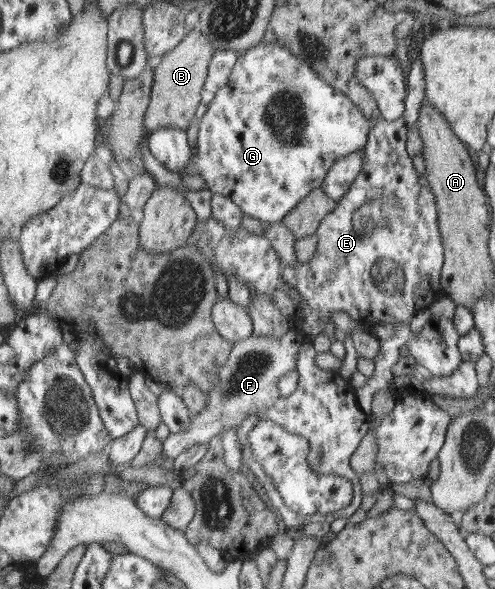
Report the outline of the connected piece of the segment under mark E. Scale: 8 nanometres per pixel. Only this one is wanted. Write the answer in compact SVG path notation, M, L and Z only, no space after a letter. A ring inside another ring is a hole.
M417 59L412 63L409 78L407 97L407 109L404 116L396 122L383 120L373 127L373 131L369 135L369 141L364 148L366 154L366 165L362 169L362 173L356 181L354 181L351 189L344 197L337 200L337 208L328 213L321 221L320 227L316 229L316 237L318 237L318 249L314 253L314 257L308 262L299 262L296 266L285 266L282 274L283 280L300 293L303 302L300 307L302 315L302 330L306 333L306 337L310 341L318 333L322 333L322 327L318 321L322 317L328 319L332 317L332 311L344 311L350 319L356 321L364 321L370 325L379 323L379 321L388 321L393 325L407 321L410 323L414 319L414 315L422 309L428 308L436 299L443 294L443 265L445 264L446 249L442 241L441 229L439 226L439 203L436 194L432 192L428 185L425 175L420 175L412 163L412 157L408 157L406 151L406 143L408 143L408 131L418 124L420 120L420 107L426 97L426 72L422 60ZM380 195L380 213L354 213L358 207L362 207L366 201L376 199ZM380 245L388 257L386 259L394 259L394 263L400 263L400 267L406 273L406 283L404 283L404 291L396 293L390 303L388 297L384 299L384 293L378 291L378 287L374 285L374 275L372 269L376 265L376 261L380 261Z

